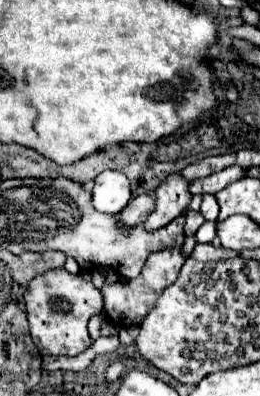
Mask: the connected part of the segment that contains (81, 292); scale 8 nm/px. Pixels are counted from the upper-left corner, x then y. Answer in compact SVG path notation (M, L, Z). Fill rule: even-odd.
M64 267L50 269L46 275L38 275L30 281L26 293L26 313L30 323L30 335L40 355L68 355L74 357L92 345L88 335L88 319L104 311L102 293L88 283L80 273L72 275Z

